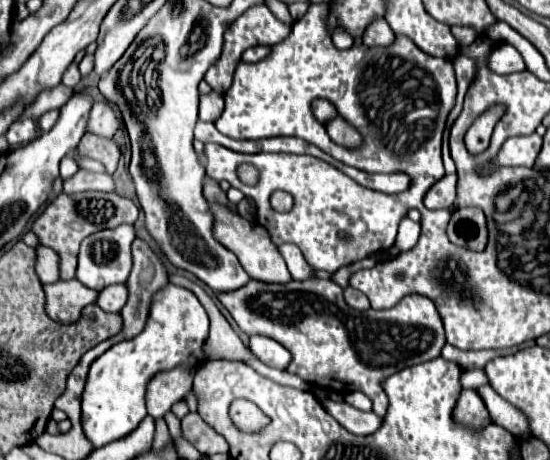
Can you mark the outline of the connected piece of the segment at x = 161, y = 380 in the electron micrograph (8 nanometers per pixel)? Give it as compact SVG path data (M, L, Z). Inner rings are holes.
M177 366L173 370L159 372L147 384L147 414L153 418L161 418L165 412L169 412L171 406L192 389L195 371L195 368Z

